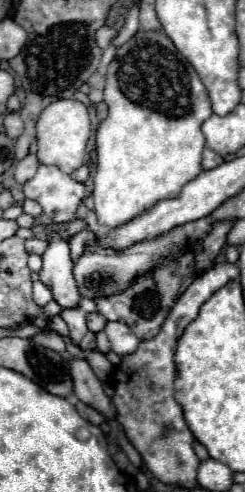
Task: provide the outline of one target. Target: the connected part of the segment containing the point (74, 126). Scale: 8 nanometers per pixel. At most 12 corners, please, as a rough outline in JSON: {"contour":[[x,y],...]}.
{"contour":[[78,100],[48,104],[36,122],[38,162],[72,174],[92,134]]}

